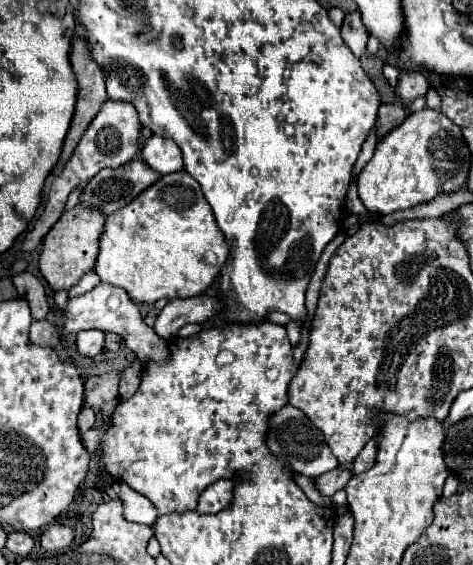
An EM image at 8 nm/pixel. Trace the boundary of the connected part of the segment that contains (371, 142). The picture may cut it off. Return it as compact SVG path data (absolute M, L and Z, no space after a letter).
M372 128L368 138L364 142L362 151L360 152L360 155L358 156L358 159L354 165L354 177L360 173L360 171L374 154L374 150L377 145L376 130L376 128Z

